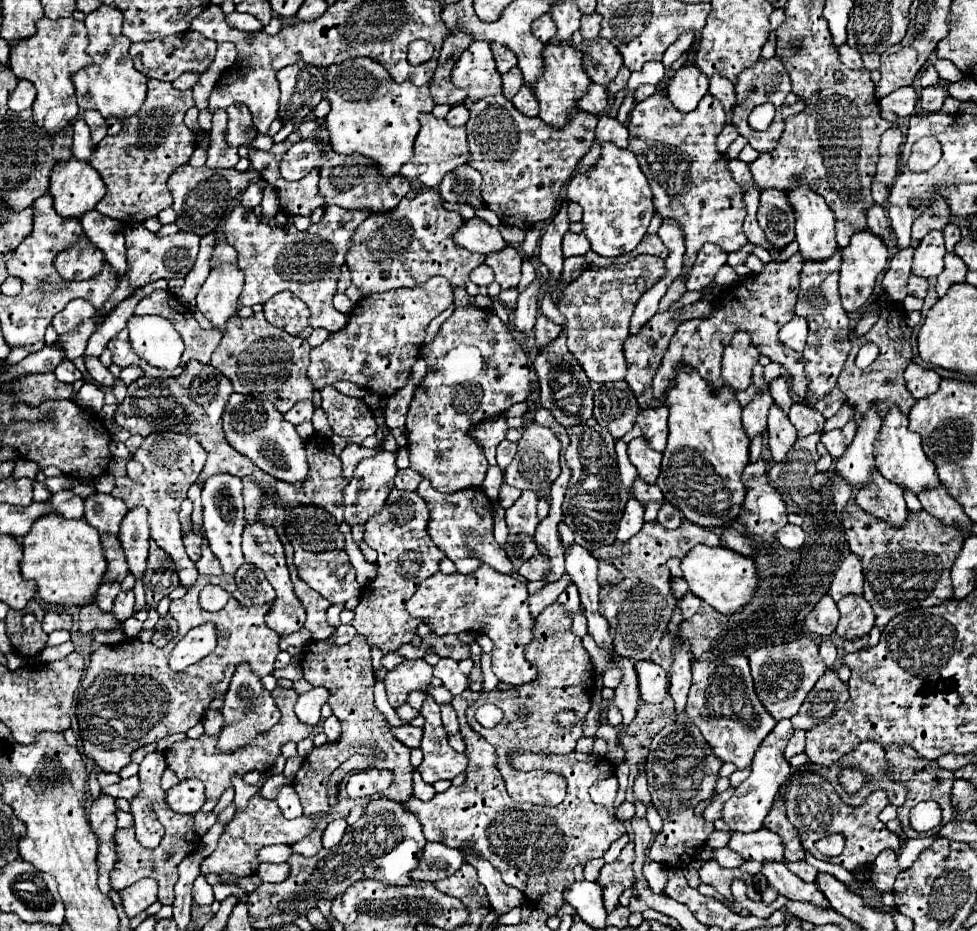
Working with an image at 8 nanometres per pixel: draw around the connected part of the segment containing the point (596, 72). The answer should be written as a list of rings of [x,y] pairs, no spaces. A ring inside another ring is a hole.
[[[578,33],[572,37],[572,43],[576,49],[580,49],[584,53],[584,67],[588,77],[594,83],[600,85],[608,85],[614,75],[618,73],[618,69],[622,67],[622,55],[620,51],[602,37],[596,37],[592,41],[584,41]]]

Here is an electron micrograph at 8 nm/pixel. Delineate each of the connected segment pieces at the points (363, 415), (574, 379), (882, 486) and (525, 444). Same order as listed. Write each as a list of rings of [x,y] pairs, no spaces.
[[[332,385],[324,387],[320,395],[322,409],[328,415],[328,423],[336,435],[346,437],[348,443],[360,445],[368,435],[376,433],[374,413],[362,399],[342,395]]]
[[[562,331],[554,343],[548,343],[542,347],[534,359],[534,369],[540,383],[540,405],[546,407],[554,419],[566,427],[572,427],[576,423],[582,423],[592,417],[592,389],[586,373],[570,355],[566,347],[566,333]]]
[[[878,471],[874,473],[868,487],[858,489],[856,503],[870,515],[890,523],[892,527],[902,527],[908,519],[908,507],[904,501],[904,491],[894,483],[882,479]]]
[[[534,421],[524,425],[524,435],[518,441],[518,451],[512,459],[512,463],[506,467],[504,479],[508,485],[518,487],[518,489],[532,489],[532,491],[548,491],[548,487],[556,481],[560,475],[560,441],[556,435],[542,425],[536,425]]]

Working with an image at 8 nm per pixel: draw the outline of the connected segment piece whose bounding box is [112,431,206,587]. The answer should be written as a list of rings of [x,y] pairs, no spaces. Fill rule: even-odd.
[[[152,431],[144,437],[144,443],[136,449],[134,459],[144,465],[144,473],[132,481],[128,477],[116,478],[116,487],[112,491],[114,497],[122,499],[126,507],[146,507],[150,513],[150,537],[174,559],[180,583],[190,587],[198,577],[194,561],[186,555],[182,545],[182,531],[178,521],[180,503],[186,499],[188,487],[196,481],[198,473],[206,463],[206,451],[198,443],[196,433],[172,433],[172,431]]]

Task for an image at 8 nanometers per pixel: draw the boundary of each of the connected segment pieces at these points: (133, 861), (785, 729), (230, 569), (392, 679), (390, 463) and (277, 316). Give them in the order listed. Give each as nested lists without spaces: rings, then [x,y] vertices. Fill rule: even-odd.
[[[178,815],[178,831],[176,829],[168,829],[162,843],[152,849],[152,851],[140,851],[140,843],[134,837],[134,829],[118,829],[118,841],[116,841],[116,849],[120,855],[120,861],[116,863],[114,875],[112,875],[112,889],[122,891],[124,887],[136,883],[138,879],[144,877],[152,877],[158,881],[158,899],[164,905],[174,903],[174,885],[178,881],[178,873],[176,873],[176,865],[192,851],[196,851],[198,847],[198,835],[192,827],[192,817],[188,815]],[[126,837],[126,839],[124,839]]]
[[[790,719],[778,721],[778,725],[770,731],[770,735],[762,741],[762,747],[754,755],[750,777],[742,785],[736,787],[736,791],[740,791],[740,793],[734,793],[724,803],[726,809],[724,809],[722,819],[726,821],[726,825],[732,831],[758,831],[758,829],[762,829],[762,821],[768,815],[770,807],[774,805],[774,799],[780,793],[782,783],[792,775],[792,767],[790,767],[790,763],[786,763],[786,757],[784,757],[784,747],[786,747],[788,739],[792,737],[792,733],[794,733],[794,729],[792,729]]]
[[[212,475],[202,487],[202,507],[204,507],[204,535],[210,543],[212,553],[220,559],[224,573],[236,573],[244,563],[240,549],[242,529],[244,529],[244,499],[242,499],[242,479],[236,475]]]
[[[404,659],[398,667],[386,673],[386,693],[388,701],[394,709],[406,703],[410,691],[426,691],[432,679],[432,665],[428,665],[424,659],[408,661]]]
[[[380,451],[376,457],[362,459],[358,463],[358,467],[354,469],[354,477],[350,479],[348,487],[344,489],[344,521],[350,527],[366,523],[368,517],[378,513],[386,505],[386,499],[388,499],[388,495],[394,487],[394,477],[396,477],[396,471],[398,471],[394,461],[396,461],[394,453]]]
[[[282,291],[266,301],[264,315],[268,323],[288,331],[290,335],[300,335],[310,321],[310,309],[292,291]]]

